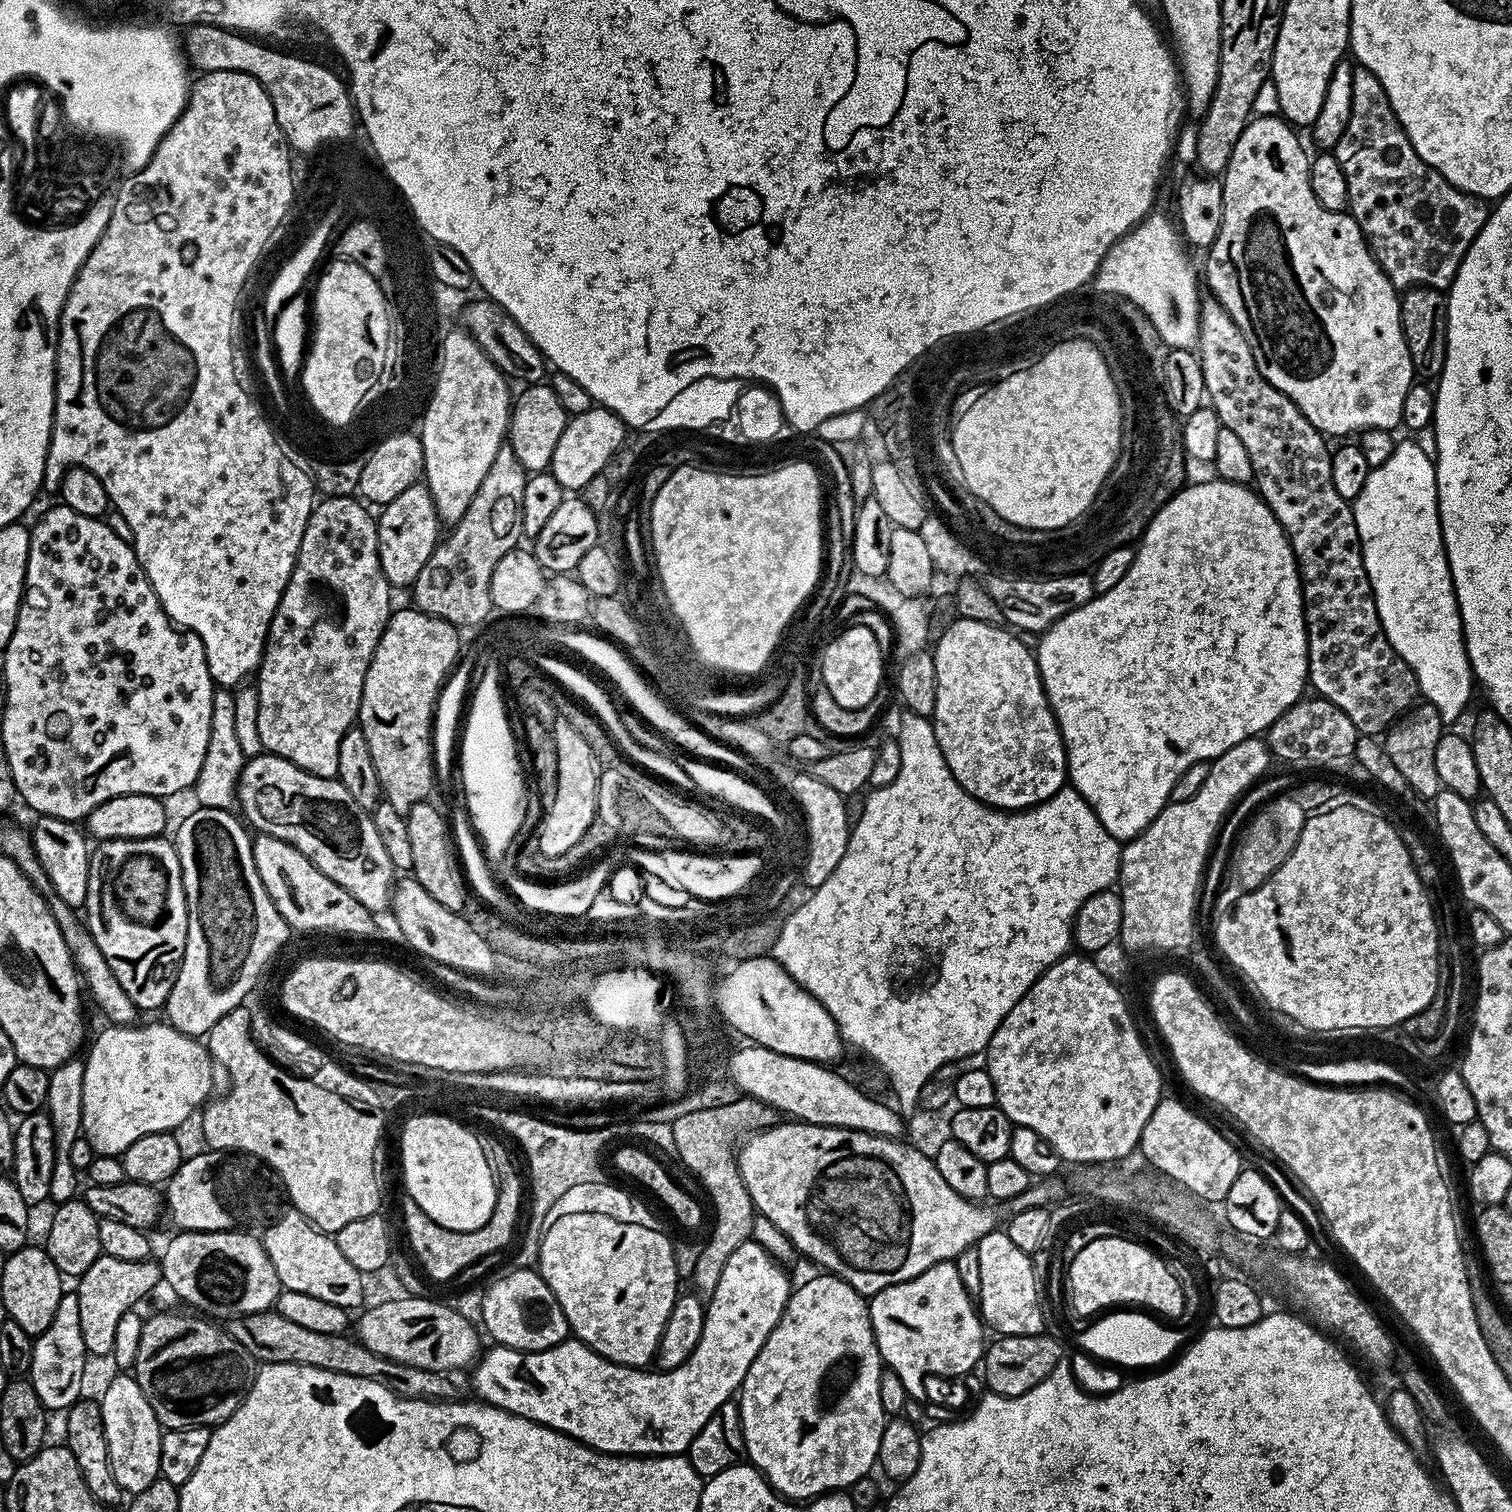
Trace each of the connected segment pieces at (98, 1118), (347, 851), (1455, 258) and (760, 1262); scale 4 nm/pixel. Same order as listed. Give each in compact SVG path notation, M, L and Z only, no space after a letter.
M167 1022L139 1024L104 1026L84 1060L82 1136L90 1142L92 1151L97 1156L119 1157L130 1145L138 1142L138 1138L146 1134L176 1130L179 1124L186 1123L192 1115L195 1117L213 1095L214 1061L209 1056L207 1047L197 1037L182 1034Z
M254 756L241 770L238 808L244 811L243 819L253 829L257 828L257 833L282 838L282 842L293 844L302 854L306 854L306 858L310 858L310 862L314 862L314 866L318 866L318 870L322 870L322 874L326 874L326 878L338 882L338 886L354 894L354 898L358 898L358 902L362 902L362 906L369 908L373 914L380 914L383 908L385 911L391 905L394 869L390 857L378 838L378 830L374 826L369 809L360 806L338 779L327 780L315 776L280 756Z
M1359 66L1353 67L1352 73L1350 122L1346 122L1346 130L1342 138L1338 138L1334 149L1342 166L1342 174L1346 174L1348 212L1358 222L1373 256L1397 290L1417 286L1447 290L1456 279L1462 258L1488 221L1489 205L1475 196L1469 196L1461 188L1455 188L1442 178L1442 174L1422 162L1406 130L1398 122L1390 106L1390 98L1386 98L1386 90L1382 90L1382 82L1378 82L1370 70Z
M751 1238L742 1242L742 1246L730 1254L718 1278L718 1286L707 1297L702 1338L698 1338L694 1354L690 1354L690 1358L686 1358L686 1362L677 1368L628 1368L600 1356L589 1344L569 1338L541 1352L519 1352L513 1348L492 1346L471 1369L472 1388L483 1403L572 1436L595 1452L609 1456L675 1456L687 1453L698 1430L710 1422L710 1414L714 1414L718 1406L729 1403L739 1393L754 1358L784 1313L790 1287L788 1276L783 1270L760 1244Z

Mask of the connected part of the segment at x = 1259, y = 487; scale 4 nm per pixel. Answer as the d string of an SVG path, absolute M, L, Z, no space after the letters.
M1214 298L1205 299L1200 306L1198 355L1207 403L1218 414L1221 425L1234 430L1242 440L1250 458L1254 487L1266 506L1270 506L1274 518L1278 518L1294 550L1300 571L1300 590L1304 594L1304 624L1308 627L1308 684L1316 687L1313 688L1315 695L1334 702L1334 706L1354 722L1359 735L1379 737L1413 707L1418 696L1416 675L1390 646L1382 630L1351 503L1334 490L1329 441L1311 424L1306 414L1298 410L1293 400L1262 378L1246 338Z

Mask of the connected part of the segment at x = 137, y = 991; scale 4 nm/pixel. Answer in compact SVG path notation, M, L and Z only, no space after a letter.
M163 835L99 841L89 858L86 927L138 1010L163 1009L186 950L188 903L175 843Z

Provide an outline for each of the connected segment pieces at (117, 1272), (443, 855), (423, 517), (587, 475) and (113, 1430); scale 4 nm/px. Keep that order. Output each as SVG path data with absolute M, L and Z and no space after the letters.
M101 1254L79 1277L74 1291L78 1298L78 1322L82 1322L82 1342L89 1357L111 1357L114 1346L114 1330L118 1330L118 1318L135 1309L139 1300L162 1280L162 1268L155 1259L149 1258L138 1262L122 1262L122 1258L110 1258Z
M432 802L415 804L408 811L408 829L414 853L414 866L411 875L420 883L422 890L434 898L434 902L442 902L446 910L463 913L470 897L470 885L464 875L464 866L456 853L456 842L452 838L450 820L432 805Z
M417 482L406 490L402 490L398 498L383 505L379 512L376 520L376 533L378 543L380 543L382 574L393 589L407 589L418 578L422 566L426 566L430 554L442 536L442 531L440 532L442 521L436 513L434 498L427 486Z
M594 406L571 417L566 430L562 430L562 438L558 438L558 446L554 446L554 458L550 465L552 476L558 478L566 490L584 489L590 478L601 475L607 460L625 443L624 432L625 424L609 408Z
M116 1374L98 1403L102 1410L102 1426L106 1430L106 1446L114 1478L121 1493L135 1494L146 1490L160 1476L160 1437L162 1426L135 1375Z

